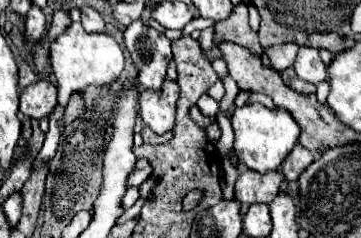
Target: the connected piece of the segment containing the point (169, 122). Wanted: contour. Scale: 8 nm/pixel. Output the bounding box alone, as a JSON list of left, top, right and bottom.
[138,80,178,134]

